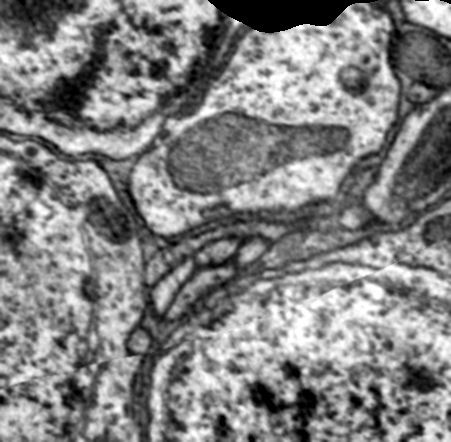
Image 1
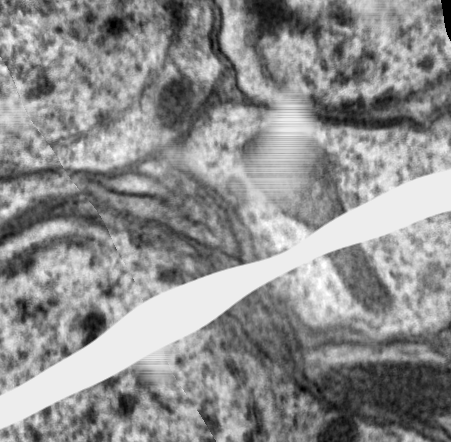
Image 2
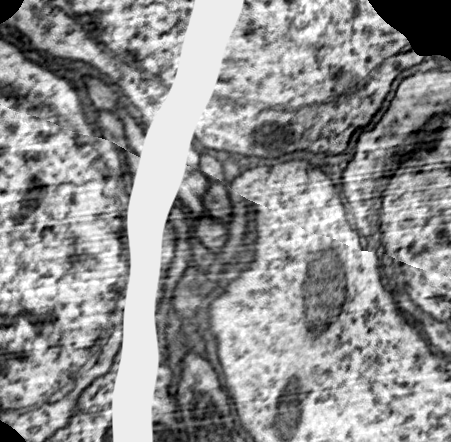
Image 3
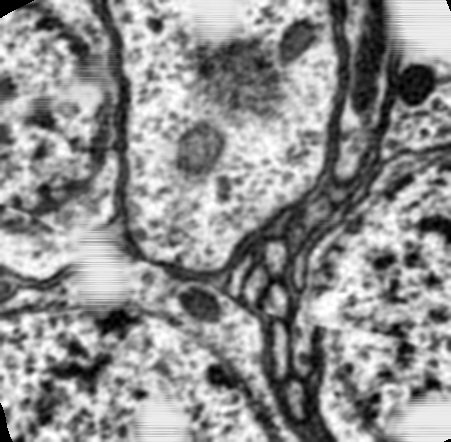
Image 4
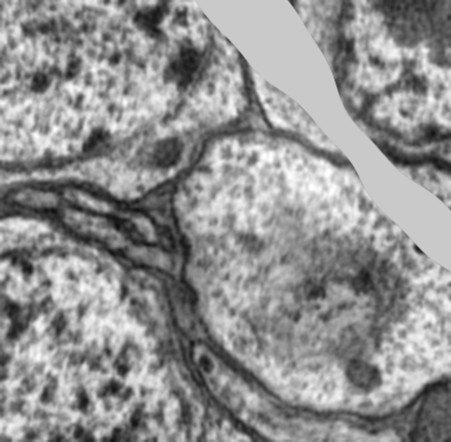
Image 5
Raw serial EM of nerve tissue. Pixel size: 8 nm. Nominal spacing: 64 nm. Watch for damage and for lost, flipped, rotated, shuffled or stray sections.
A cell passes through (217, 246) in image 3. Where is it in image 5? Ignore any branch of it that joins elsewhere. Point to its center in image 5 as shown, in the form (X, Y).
(153, 256)

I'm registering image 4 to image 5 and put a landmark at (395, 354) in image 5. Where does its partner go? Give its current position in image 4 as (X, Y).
(274, 13)

